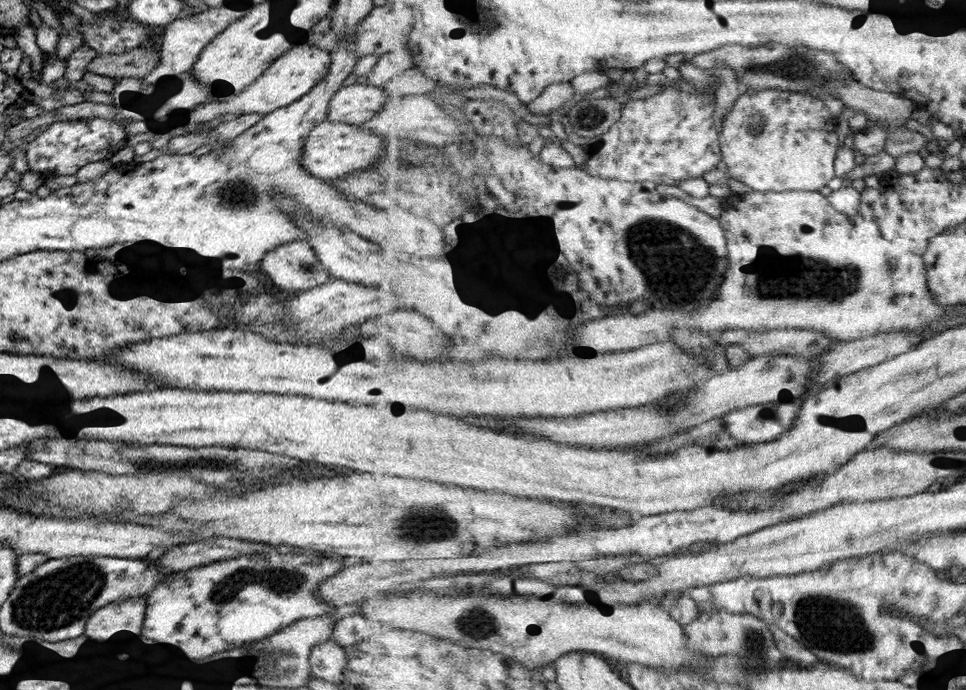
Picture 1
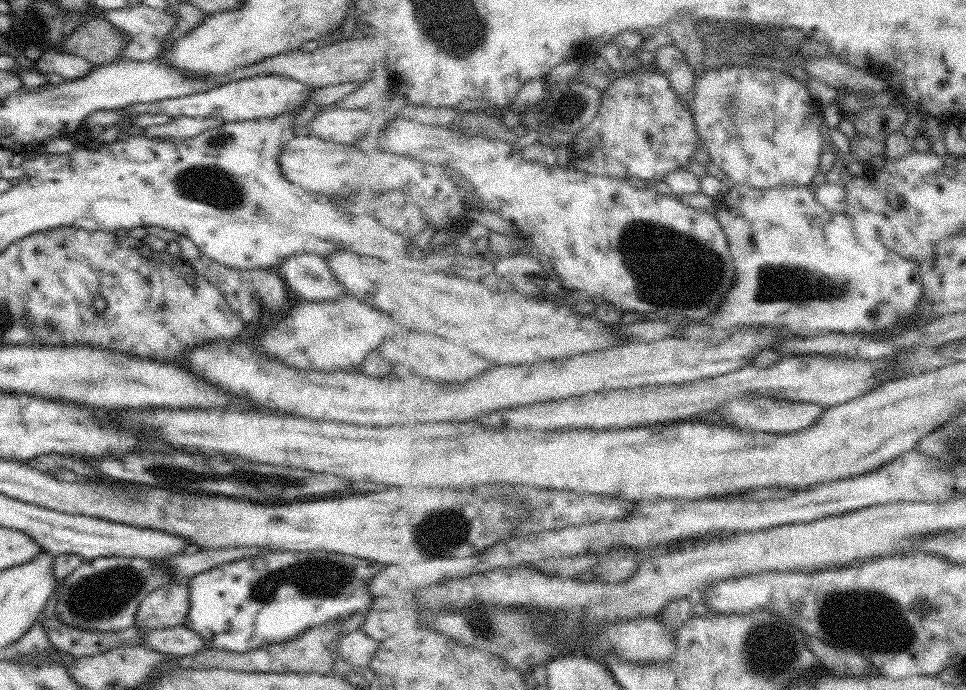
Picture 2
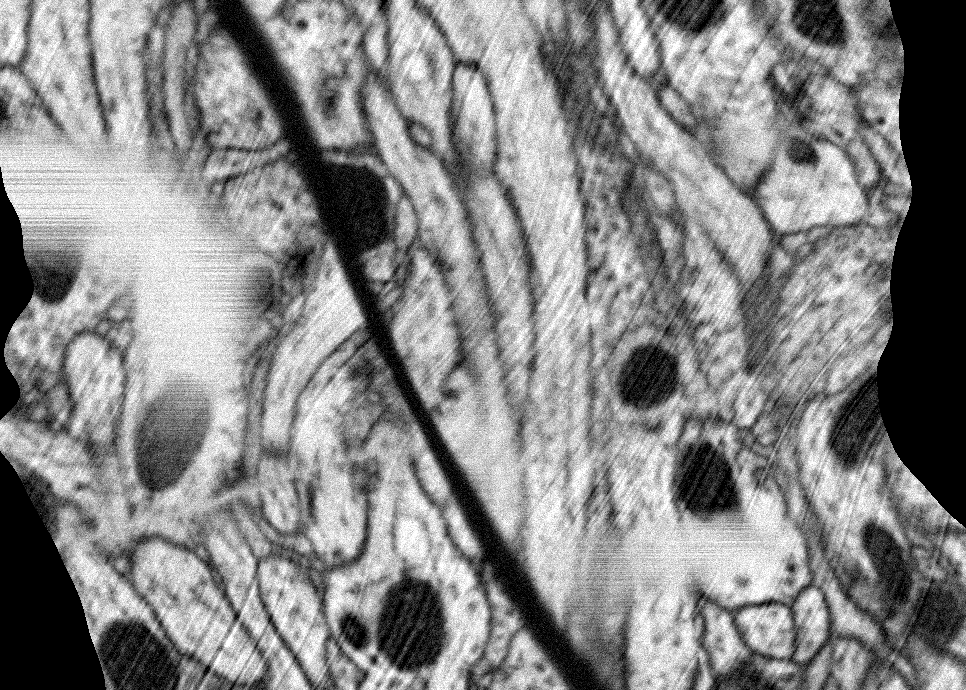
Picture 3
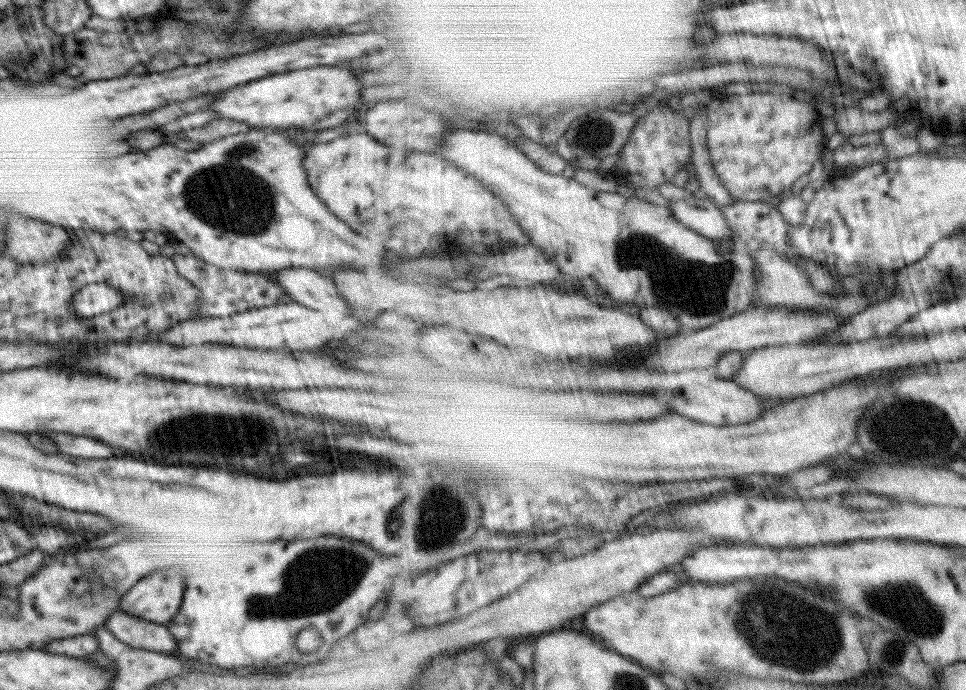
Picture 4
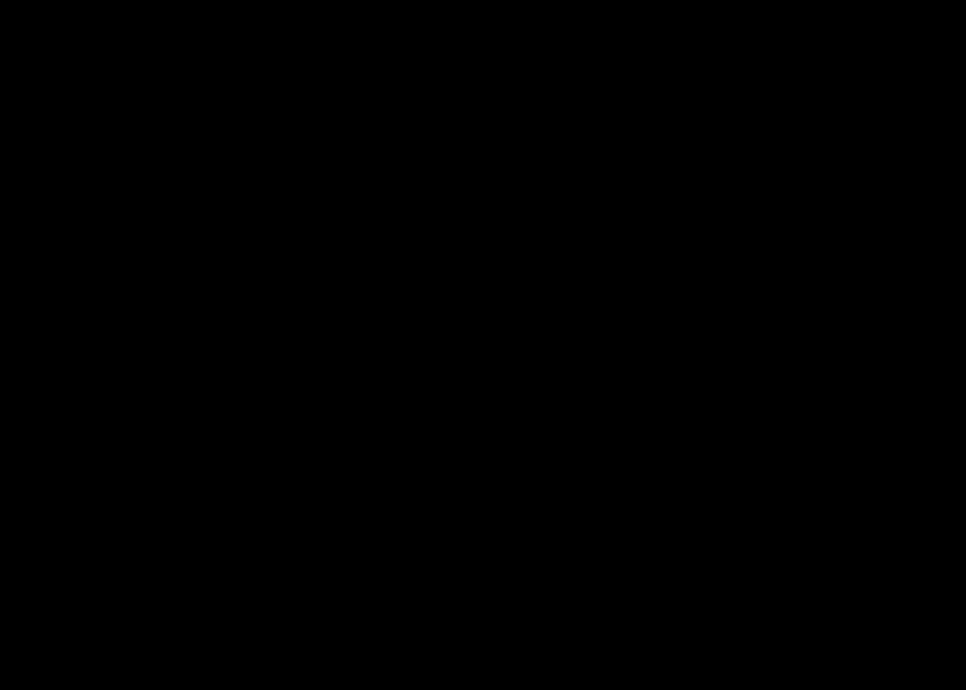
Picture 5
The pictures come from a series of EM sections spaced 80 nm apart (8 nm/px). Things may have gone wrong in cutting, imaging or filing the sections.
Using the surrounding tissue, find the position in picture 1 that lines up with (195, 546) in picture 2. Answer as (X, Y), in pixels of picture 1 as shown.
(157, 546)

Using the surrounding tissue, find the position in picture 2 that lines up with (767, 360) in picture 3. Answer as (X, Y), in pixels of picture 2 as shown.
(420, 643)

